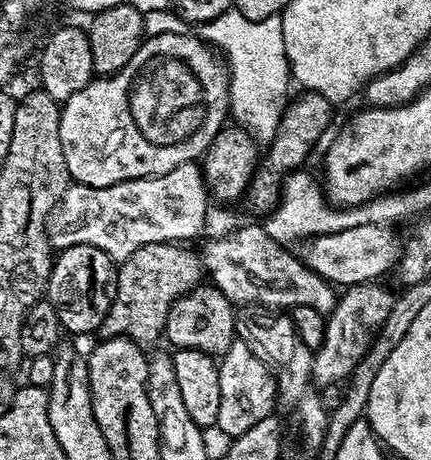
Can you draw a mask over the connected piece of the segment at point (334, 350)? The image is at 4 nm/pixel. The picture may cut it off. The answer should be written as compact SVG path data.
M376 282L353 284L343 291L344 294L339 295L337 306L327 317L322 346L314 352L310 378L315 387L321 388L321 386L330 386L338 381L340 383L345 381L367 347L364 338L370 330L387 320L394 306L394 298L388 291L380 290L380 286Z

